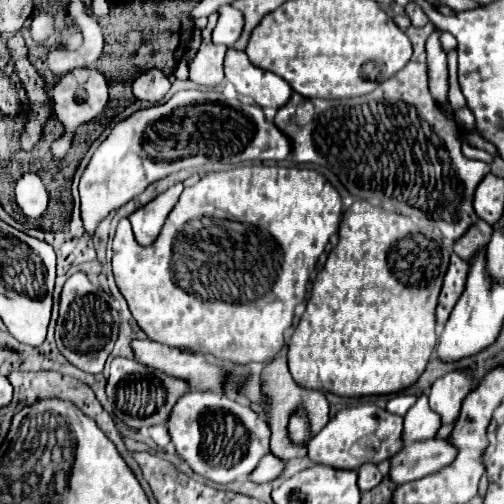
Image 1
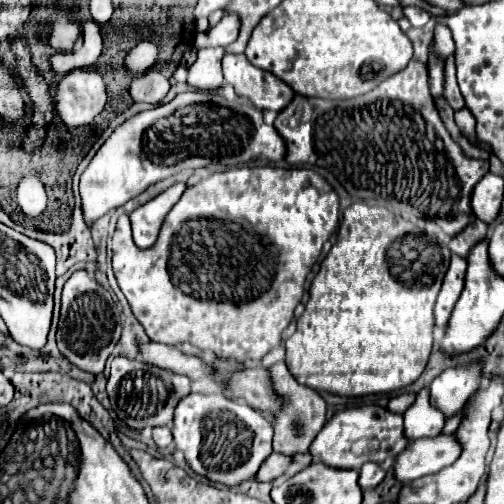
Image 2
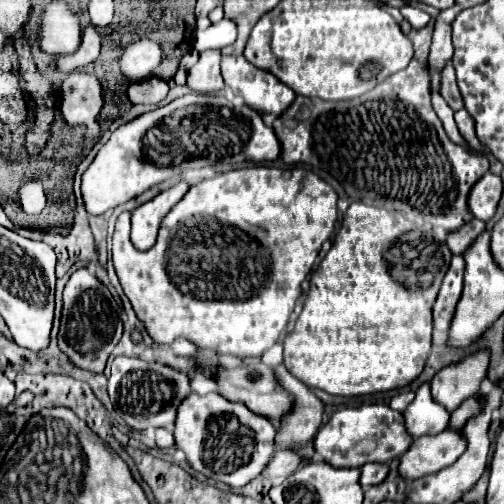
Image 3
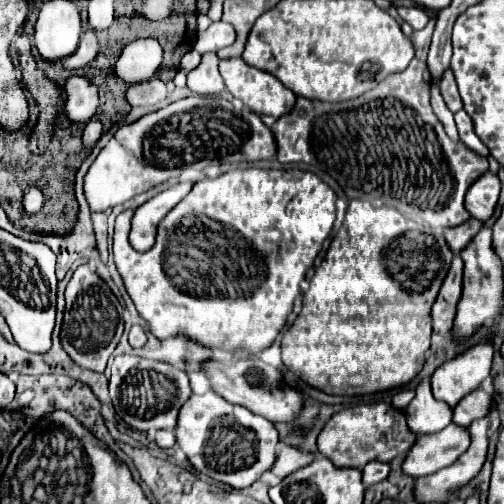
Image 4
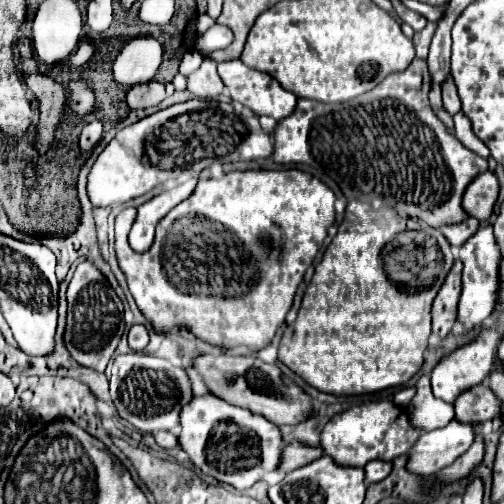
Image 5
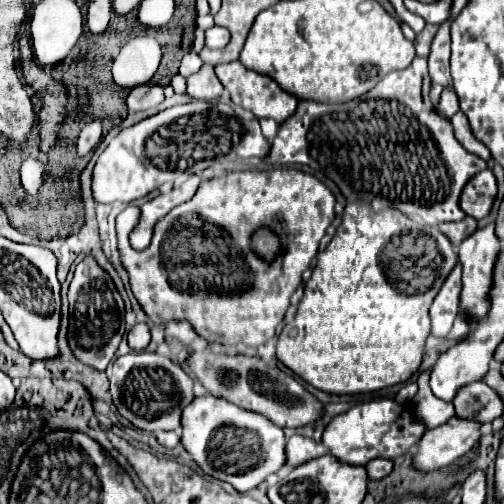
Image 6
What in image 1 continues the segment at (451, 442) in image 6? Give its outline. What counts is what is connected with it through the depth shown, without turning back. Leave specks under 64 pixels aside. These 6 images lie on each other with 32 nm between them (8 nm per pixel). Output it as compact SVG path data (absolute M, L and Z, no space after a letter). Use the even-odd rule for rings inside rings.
M424 440L406 444L396 456L390 456L388 478L394 484L420 480L448 466L456 456L456 448L448 440Z

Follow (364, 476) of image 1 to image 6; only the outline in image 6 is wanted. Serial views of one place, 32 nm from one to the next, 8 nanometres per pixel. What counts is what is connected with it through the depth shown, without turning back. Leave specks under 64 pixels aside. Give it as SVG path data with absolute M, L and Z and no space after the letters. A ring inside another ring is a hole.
M370 460L366 464L366 472L368 472L368 480L382 480L392 472L392 460Z

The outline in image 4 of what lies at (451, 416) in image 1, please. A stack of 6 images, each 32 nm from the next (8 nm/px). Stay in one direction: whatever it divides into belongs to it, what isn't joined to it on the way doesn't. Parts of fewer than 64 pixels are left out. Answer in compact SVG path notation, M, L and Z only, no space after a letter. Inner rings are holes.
M486 342L442 364L432 376L434 398L454 408L464 396L474 392L480 386L480 382L490 374L492 354L492 342Z

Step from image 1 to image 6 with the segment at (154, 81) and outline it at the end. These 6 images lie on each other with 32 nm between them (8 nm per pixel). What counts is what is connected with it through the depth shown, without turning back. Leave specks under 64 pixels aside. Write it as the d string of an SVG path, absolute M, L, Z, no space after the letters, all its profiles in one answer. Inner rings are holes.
M142 84L142 86L134 86L128 92L126 104L130 112L140 112L158 106L162 100L164 100L164 90L160 84Z

